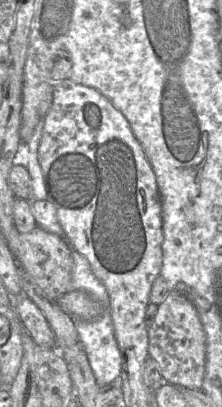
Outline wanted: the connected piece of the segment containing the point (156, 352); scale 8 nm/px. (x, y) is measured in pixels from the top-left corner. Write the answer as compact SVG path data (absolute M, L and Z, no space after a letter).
M171 291L158 305L147 335L149 356L157 362L164 381L178 388L202 390L206 370L206 336L193 302L185 295Z

